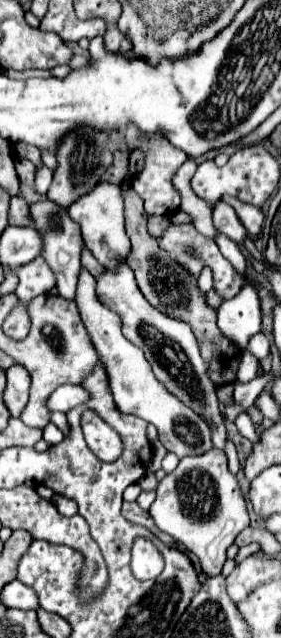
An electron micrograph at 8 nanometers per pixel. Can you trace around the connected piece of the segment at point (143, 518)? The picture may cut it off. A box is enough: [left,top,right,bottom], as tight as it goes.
[121,501,173,543]

